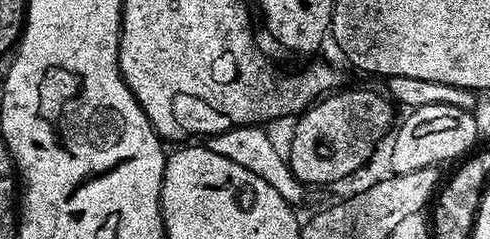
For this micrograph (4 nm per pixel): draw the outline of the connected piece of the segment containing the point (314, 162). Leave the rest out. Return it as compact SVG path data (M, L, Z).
M346 86L309 105L295 121L297 124L290 142L290 154L288 152L292 175L306 185L331 186L337 180L360 171L369 162L382 135L386 131L389 133L395 123L395 105L379 92Z

